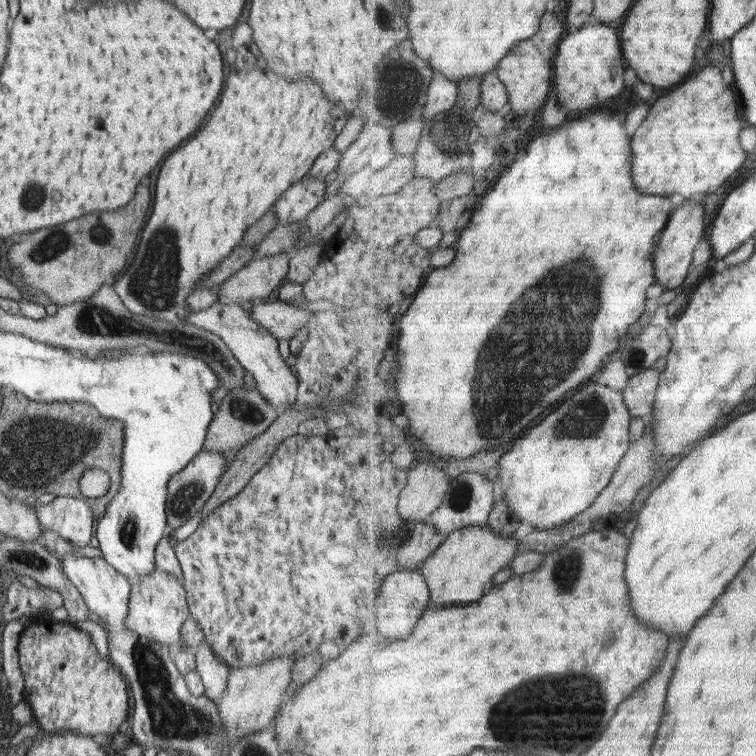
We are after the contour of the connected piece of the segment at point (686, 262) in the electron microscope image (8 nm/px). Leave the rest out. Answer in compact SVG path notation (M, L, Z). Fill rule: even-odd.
M686 199L674 211L656 251L654 261L656 263L657 282L662 284L664 289L680 288L686 282L686 278L690 276L690 272L694 268L694 256L698 246L710 234L710 226L706 223L706 208L704 208L704 204L698 204L698 202L700 202L698 199Z

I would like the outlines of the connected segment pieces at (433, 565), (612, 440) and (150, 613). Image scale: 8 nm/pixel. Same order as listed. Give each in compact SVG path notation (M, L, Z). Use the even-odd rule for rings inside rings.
M472 525L455 530L447 542L422 567L433 592L434 605L440 607L456 606L456 604L482 600L491 590L491 582L496 578L496 574L509 568L516 560L516 556L521 552L522 542L523 540L514 537L513 533L505 535L488 525Z
M601 383L591 384L582 392L578 392L572 400L568 400L558 412L554 412L546 424L540 424L538 428L532 430L532 434L528 438L521 438L520 442L516 444L516 448L511 450L500 463L498 467L498 473L502 477L502 486L504 490L504 497L510 499L513 509L523 518L534 525L536 528L540 529L556 529L561 524L567 523L572 519L575 519L579 514L586 512L589 508L592 508L597 500L601 497L603 492L611 486L612 481L615 479L616 473L618 473L618 468L623 464L624 457L631 451L634 443L633 436L633 420L635 420L635 414L632 412L630 405L627 401L627 396L622 390L616 390L610 386L606 386Z
M158 568L153 570L152 574L139 576L136 580L130 578L129 583L131 584L128 597L129 611L125 625L130 630L148 636L149 639L165 646L184 646L181 642L180 629L191 616L184 585L177 582L170 573L160 571Z

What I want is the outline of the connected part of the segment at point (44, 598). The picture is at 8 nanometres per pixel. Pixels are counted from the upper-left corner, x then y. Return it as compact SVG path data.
M12 579L7 583L7 601L4 605L4 623L18 620L23 615L36 617L39 610L48 615L51 610L64 604L62 595L47 586L30 589L20 581Z

